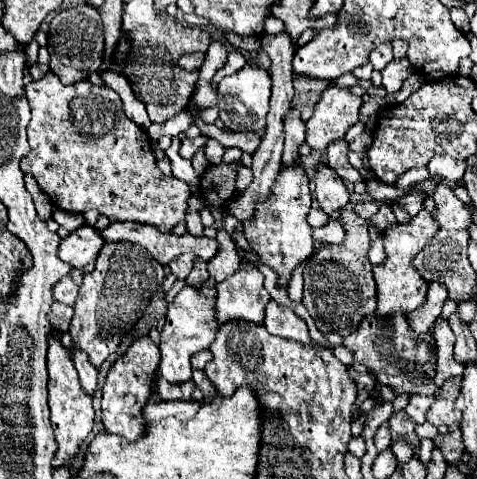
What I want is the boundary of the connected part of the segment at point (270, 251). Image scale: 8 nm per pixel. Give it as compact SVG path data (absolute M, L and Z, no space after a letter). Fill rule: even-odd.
M293 163L281 167L269 197L255 205L253 219L243 221L243 233L249 245L265 265L277 271L281 287L287 287L295 265L305 261L313 251L313 237L311 237L313 229L307 223L309 209L311 209L311 191L307 171L301 163Z

